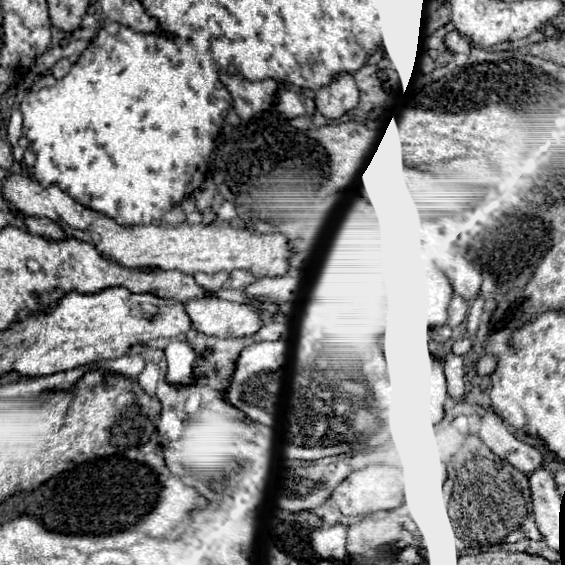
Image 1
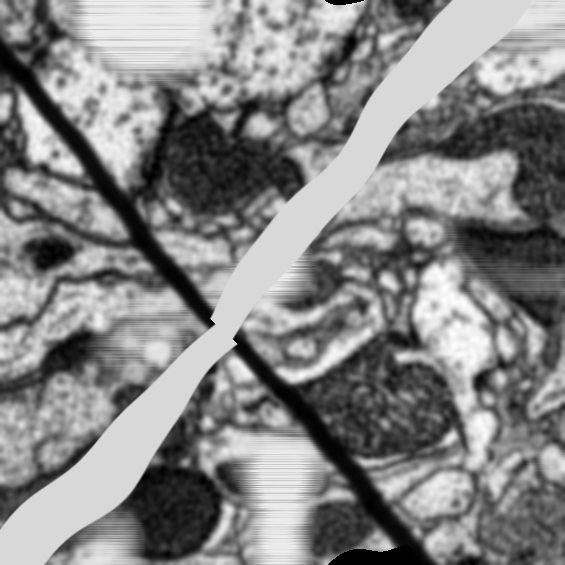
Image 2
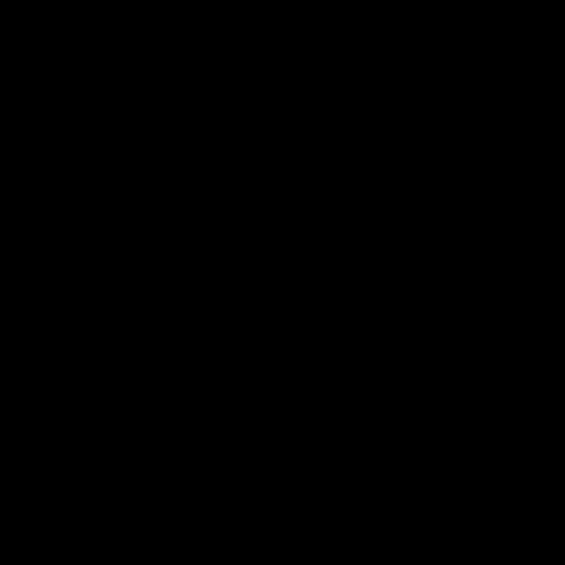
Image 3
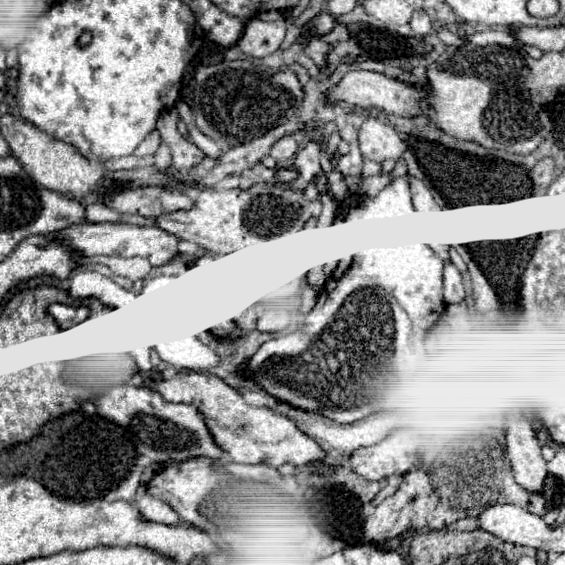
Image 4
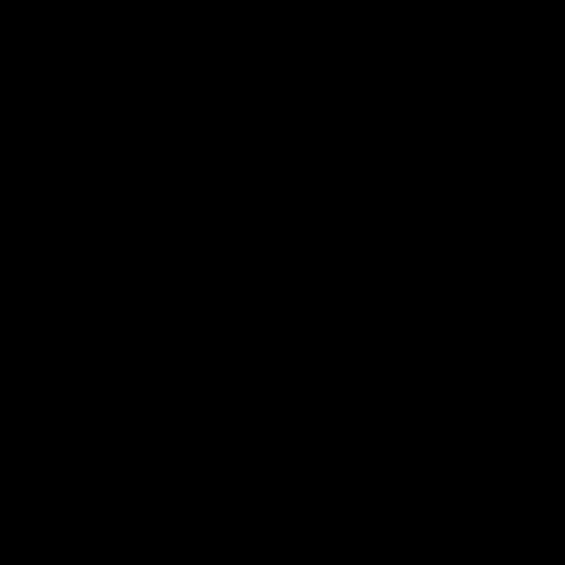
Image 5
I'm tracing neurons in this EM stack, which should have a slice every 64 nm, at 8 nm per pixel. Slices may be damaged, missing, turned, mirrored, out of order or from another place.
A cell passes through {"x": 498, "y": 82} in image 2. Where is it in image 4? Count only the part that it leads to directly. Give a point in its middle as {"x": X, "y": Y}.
{"x": 484, "y": 1}

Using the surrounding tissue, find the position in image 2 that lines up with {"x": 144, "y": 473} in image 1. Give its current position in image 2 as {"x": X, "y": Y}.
{"x": 197, "y": 490}

